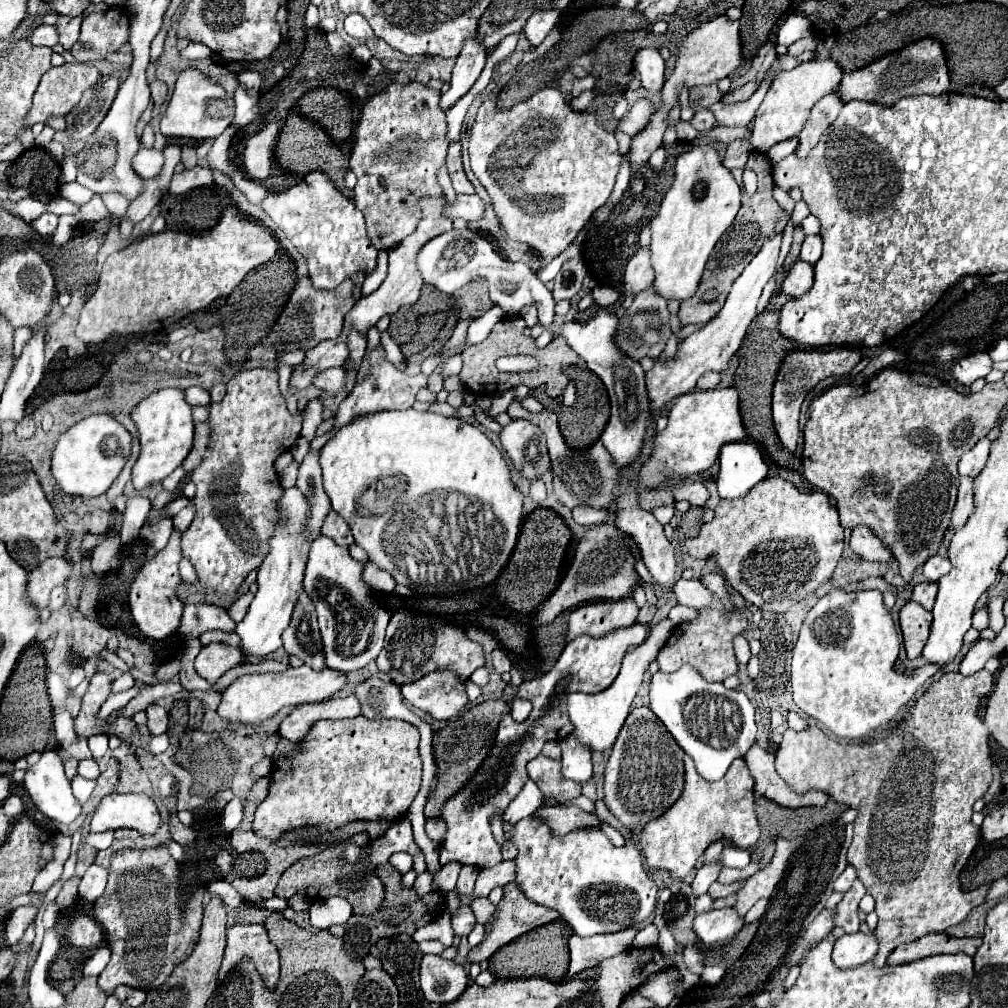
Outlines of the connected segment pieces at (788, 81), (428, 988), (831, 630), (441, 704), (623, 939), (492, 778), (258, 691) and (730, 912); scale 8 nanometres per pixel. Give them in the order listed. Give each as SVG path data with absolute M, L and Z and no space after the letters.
M810 60L810 62L802 62L796 68L782 72L768 88L768 94L764 98L764 102L760 104L760 108L756 110L754 116L754 134L752 134L752 146L754 150L762 152L768 150L770 146L796 138L800 134L800 130L804 128L812 106L826 94L832 92L832 88L836 84L840 84L842 80L842 70L834 60Z
M426 954L422 958L420 986L428 1002L448 1004L454 1002L466 990L468 974L452 960L442 960L440 956Z
M840 588L830 590L824 598L816 602L816 606L808 612L802 630L798 634L798 642L792 650L792 666L790 666L790 684L794 694L794 704L816 718L826 726L830 734L842 740L858 740L896 720L900 712L904 712L916 692L924 686L924 682L936 674L932 664L924 668L912 670L912 674L894 672L894 662L898 658L898 632L894 628L890 612L882 604L882 594L878 590L866 592L844 592Z
M432 672L414 684L402 686L402 694L434 720L450 720L468 704L464 684L452 672Z
M626 928L620 930L618 934L598 934L592 938L580 938L580 936L570 936L570 968L568 968L568 978L574 978L578 972L584 968L598 966L602 960L612 958L626 948L632 946L632 940L638 930Z
M632 624L630 628L610 632L610 636L602 636L602 638L580 636L578 640L570 642L564 648L564 652L560 654L560 658L556 660L550 672L546 672L540 678L524 682L518 688L518 698L528 700L532 704L532 712L524 722L516 722L512 718L512 712L502 716L494 746L486 754L480 768L452 798L444 802L440 810L440 820L446 822L446 836L438 846L440 864L460 862L460 864L476 866L482 870L502 862L500 846L494 842L494 836L490 830L490 818L492 816L504 818L506 808L518 796L518 792L524 788L528 780L526 764L540 754L542 746L550 740L564 740L570 734L566 698L572 692L598 694L604 688L608 688L618 676L620 662L626 654L626 648L630 644L636 644L636 646L642 644L646 636L648 636L648 630L642 624Z
M306 664L300 668L288 668L286 672L278 672L278 674L266 672L266 674L240 676L222 692L218 716L230 724L258 726L264 720L278 714L282 708L300 706L308 702L322 702L324 698L330 698L334 692L338 692L344 684L346 684L346 678L342 672L336 672L330 668L322 672L314 672Z
M734 908L712 910L708 914L694 918L694 932L704 944L730 940L742 926L744 926L744 916L740 916Z

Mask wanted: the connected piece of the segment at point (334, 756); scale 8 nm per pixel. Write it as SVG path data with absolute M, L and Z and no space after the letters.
M356 716L356 718L346 718L346 720L320 720L320 722L316 722L312 726L310 734L300 742L298 754L272 764L272 772L270 772L272 786L270 786L268 796L264 798L264 802L256 810L254 832L258 832L260 836L264 836L268 840L278 840L282 836L282 832L294 830L294 828L300 828L306 824L316 826L318 830L334 830L334 828L340 828L352 820L378 820L378 818L396 820L396 818L402 818L406 814L408 806L412 804L412 800L416 798L416 794L420 790L420 782L422 782L422 762L420 762L420 754L418 754L418 744L420 744L418 728L410 722L404 722L404 720L368 720L364 716Z

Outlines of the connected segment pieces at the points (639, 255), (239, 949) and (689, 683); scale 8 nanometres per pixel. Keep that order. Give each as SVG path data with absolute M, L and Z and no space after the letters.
M640 248L626 268L626 290L638 294L654 280L654 268L650 264L650 248Z
M234 922L228 928L228 944L222 966L218 970L218 982L222 982L234 970L234 966L244 960L256 966L266 988L276 988L280 978L278 950L274 944L270 944L264 924Z
M690 664L682 666L682 668L680 668L680 670L676 670L676 672L656 672L656 674L652 674L652 680L650 680L650 708L652 708L652 712L654 712L660 720L662 720L662 724L668 728L668 732L676 738L676 742L682 746L682 750L684 750L688 756L692 756L692 758L694 758L696 770L698 770L698 772L700 772L700 776L702 776L702 778L706 778L706 780L718 780L718 778L722 778L722 776L726 774L728 766L730 766L736 758L742 758L742 756L750 750L750 746L754 744L754 740L756 740L754 706L750 704L748 696L746 696L742 690L728 690L722 682L708 682L708 680L704 680L704 678L702 678L702 674L700 674L696 668L692 668Z

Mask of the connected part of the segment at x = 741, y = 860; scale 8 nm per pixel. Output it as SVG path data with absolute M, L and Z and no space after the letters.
M724 848L722 850L722 856L720 856L722 864L728 866L728 868L746 868L750 864L750 852L748 850L740 850L740 848Z

